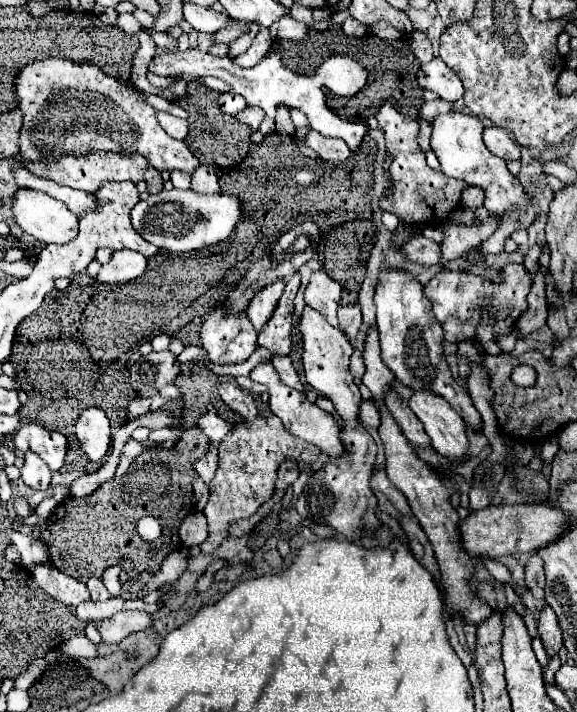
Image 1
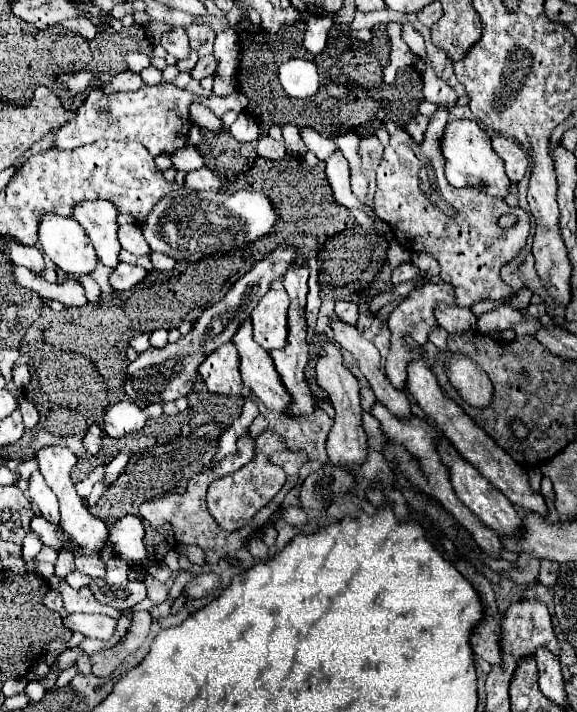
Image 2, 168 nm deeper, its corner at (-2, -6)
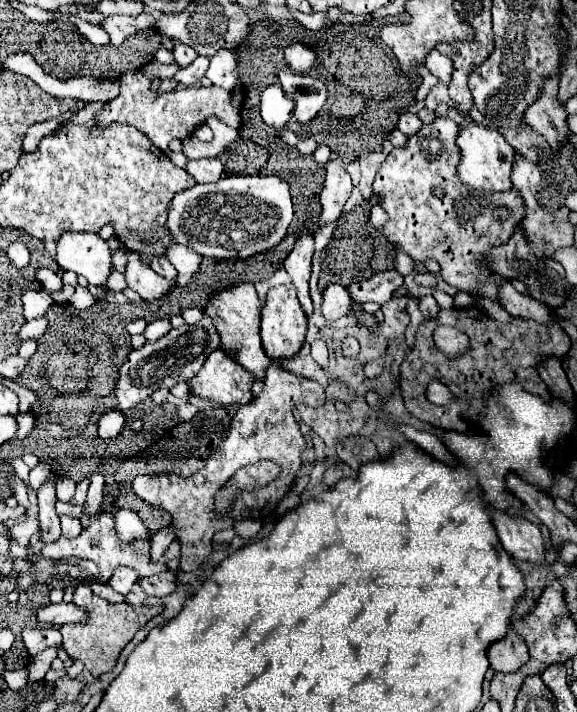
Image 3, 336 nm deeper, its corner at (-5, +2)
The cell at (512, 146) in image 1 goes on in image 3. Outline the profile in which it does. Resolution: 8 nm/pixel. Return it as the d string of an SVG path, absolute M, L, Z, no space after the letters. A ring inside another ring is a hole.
M516 155L514 159L514 169L512 169L512 185L522 191L522 189L536 189L540 185L542 173L538 165L528 161L524 155Z

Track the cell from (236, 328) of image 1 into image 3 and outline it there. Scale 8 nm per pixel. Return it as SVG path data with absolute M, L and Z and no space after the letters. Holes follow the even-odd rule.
M214 349L190 381L190 389L194 397L220 405L246 405L252 401L252 383L252 373L234 359L226 359L222 349Z

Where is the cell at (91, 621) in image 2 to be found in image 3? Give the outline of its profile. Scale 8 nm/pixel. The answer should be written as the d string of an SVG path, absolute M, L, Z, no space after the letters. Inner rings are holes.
M50 603L42 609L38 609L36 619L42 625L64 625L64 623L76 623L80 619L84 619L84 611L80 611L80 607L76 607L74 603Z

